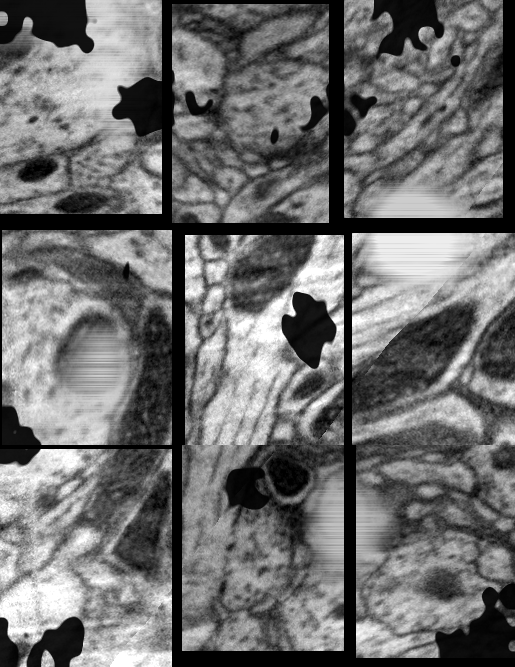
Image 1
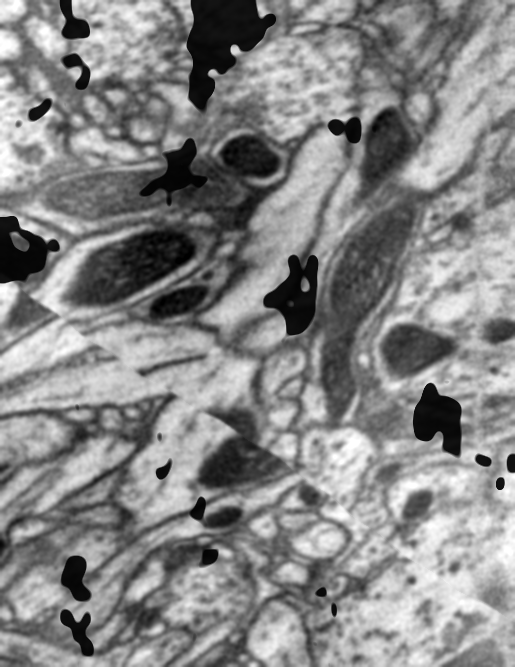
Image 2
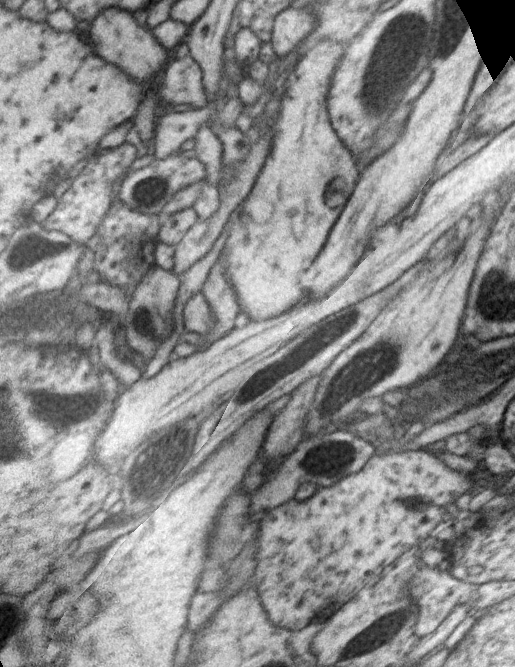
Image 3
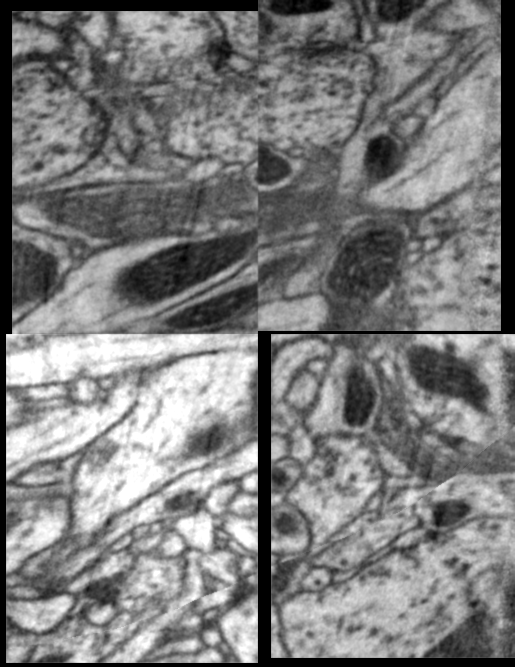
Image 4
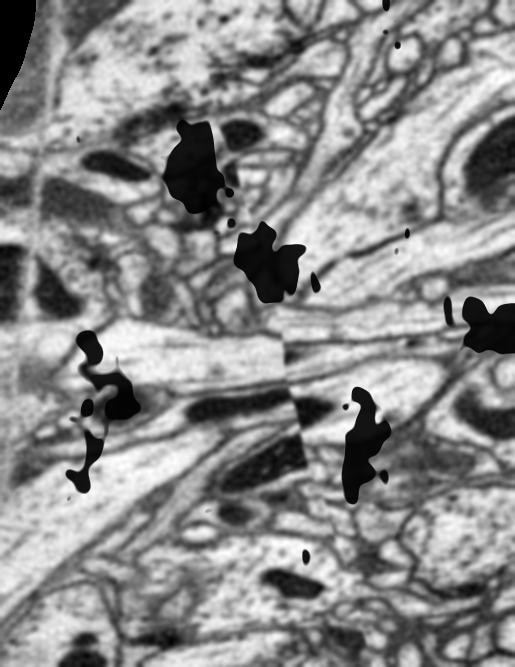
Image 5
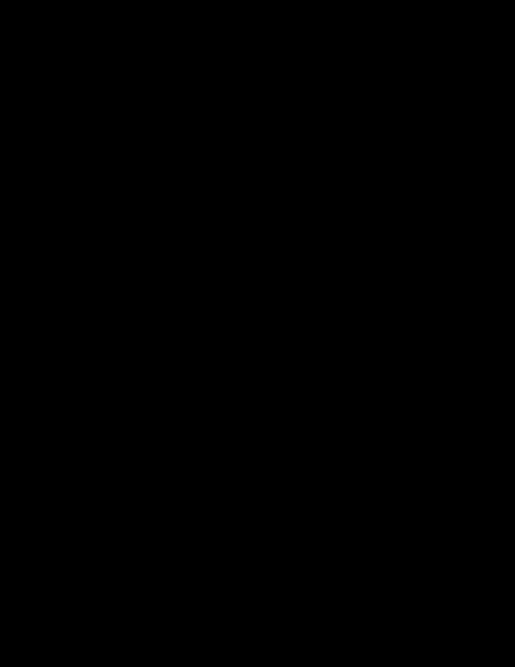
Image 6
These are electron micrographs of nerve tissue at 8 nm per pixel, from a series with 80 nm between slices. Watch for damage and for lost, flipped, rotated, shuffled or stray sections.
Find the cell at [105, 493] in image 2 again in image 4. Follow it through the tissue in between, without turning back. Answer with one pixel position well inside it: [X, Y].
[61, 471]

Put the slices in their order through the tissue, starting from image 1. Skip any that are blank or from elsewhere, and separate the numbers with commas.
1, 2, 4, 3, 5

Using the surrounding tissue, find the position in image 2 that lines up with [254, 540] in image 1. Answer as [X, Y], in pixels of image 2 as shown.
[301, 95]

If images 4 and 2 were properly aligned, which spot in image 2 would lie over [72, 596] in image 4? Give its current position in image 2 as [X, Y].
[125, 612]

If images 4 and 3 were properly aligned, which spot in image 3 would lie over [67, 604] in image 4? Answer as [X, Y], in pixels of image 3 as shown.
[277, 42]

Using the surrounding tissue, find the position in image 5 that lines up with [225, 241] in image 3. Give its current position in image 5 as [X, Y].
[281, 207]

